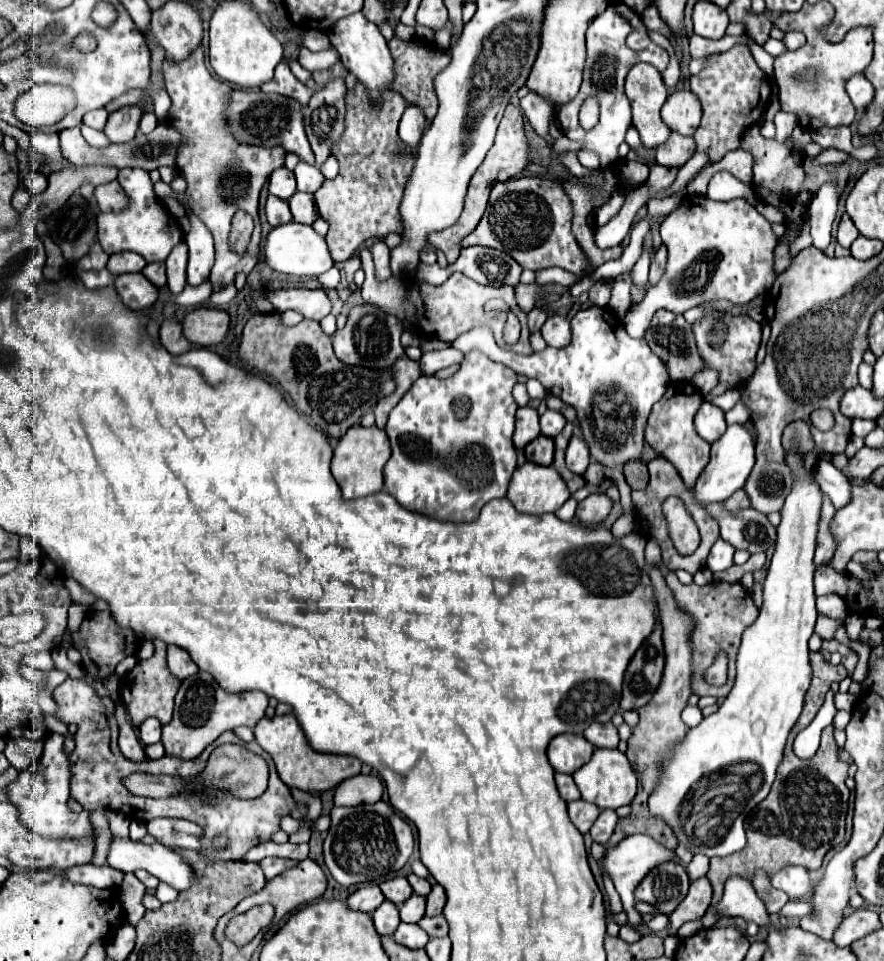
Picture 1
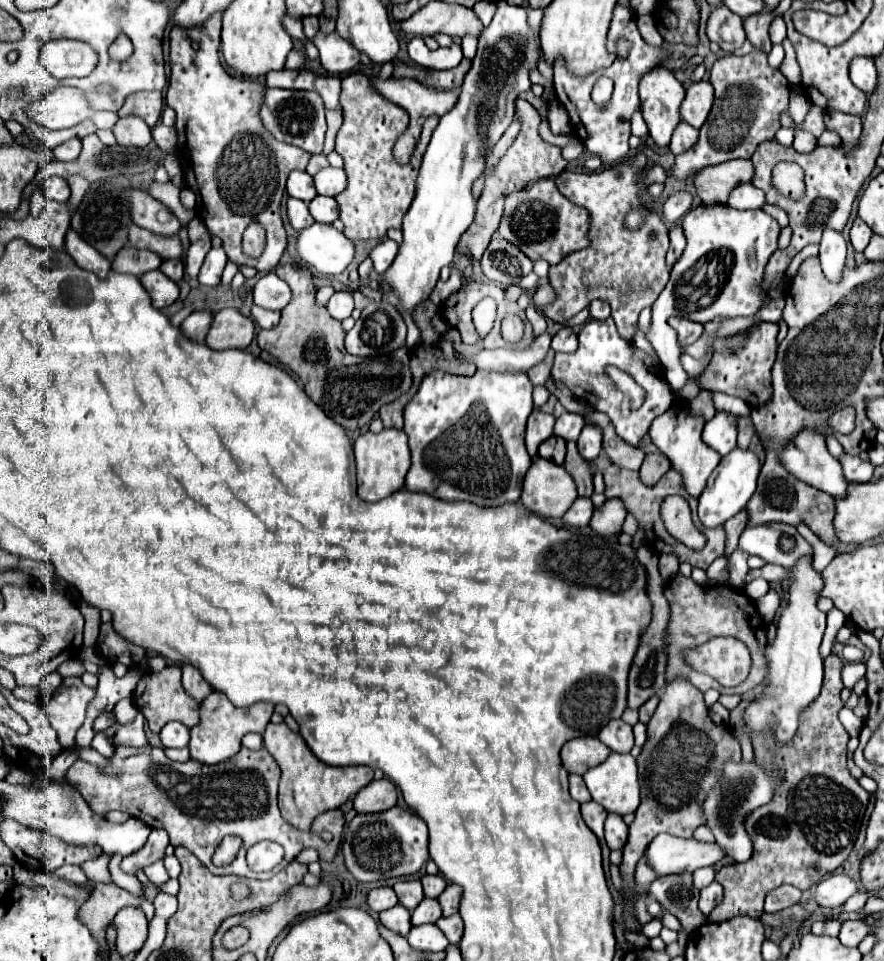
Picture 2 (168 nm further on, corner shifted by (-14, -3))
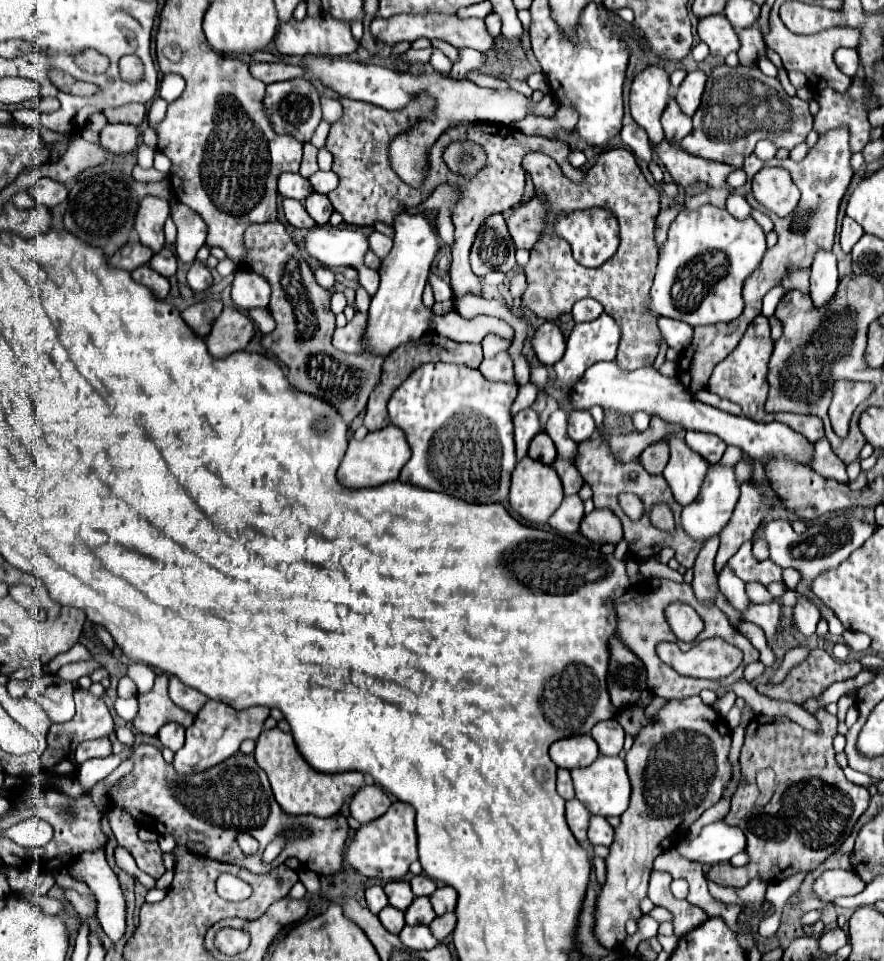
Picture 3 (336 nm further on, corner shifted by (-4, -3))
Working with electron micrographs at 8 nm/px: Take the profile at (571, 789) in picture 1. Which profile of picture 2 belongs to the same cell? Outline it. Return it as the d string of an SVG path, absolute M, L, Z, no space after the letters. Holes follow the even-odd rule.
M571 774L571 776L569 776L569 790L571 790L571 796L573 796L577 802L589 802L589 800L591 800L591 794L589 794L583 778L577 776L577 774Z

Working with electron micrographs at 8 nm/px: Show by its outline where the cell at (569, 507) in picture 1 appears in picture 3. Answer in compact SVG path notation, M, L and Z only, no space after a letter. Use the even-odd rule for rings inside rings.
M567 496L557 512L549 518L549 526L557 532L577 532L583 518L583 500L579 496Z

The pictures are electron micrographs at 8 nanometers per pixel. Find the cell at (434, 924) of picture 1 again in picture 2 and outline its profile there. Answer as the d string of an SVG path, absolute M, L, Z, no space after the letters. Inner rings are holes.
M459 914L449 916L449 918L441 918L439 922L435 922L439 926L439 930L447 936L447 940L451 944L459 944L461 936L463 936L463 920Z

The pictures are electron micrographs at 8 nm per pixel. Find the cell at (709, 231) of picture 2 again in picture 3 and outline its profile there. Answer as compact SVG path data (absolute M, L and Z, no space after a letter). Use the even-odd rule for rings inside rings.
M713 206L697 212L683 210L671 224L667 242L659 248L649 308L659 316L683 320L689 326L717 324L729 310L733 310L735 320L743 312L743 282L761 264L765 250L765 232L753 218L733 220L727 210Z

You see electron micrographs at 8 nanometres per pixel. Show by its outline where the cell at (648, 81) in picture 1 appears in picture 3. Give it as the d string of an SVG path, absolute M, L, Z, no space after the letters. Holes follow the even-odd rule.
M647 66L633 78L631 84L631 116L641 128L645 128L649 140L655 144L665 138L659 118L671 98L669 86L669 74L661 66Z

